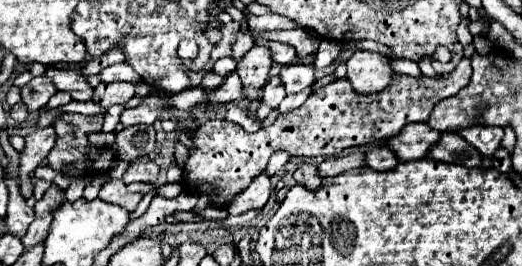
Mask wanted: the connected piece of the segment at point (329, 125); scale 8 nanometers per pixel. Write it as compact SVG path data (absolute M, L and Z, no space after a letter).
M461 59L461 63L449 75L441 75L441 77L427 77L427 75L409 77L409 75L403 75L403 73L393 73L391 85L387 85L379 93L369 93L369 95L357 93L347 77L335 79L331 85L313 91L305 105L301 105L299 109L289 111L289 113L279 113L271 127L259 129L255 133L247 133L237 123L229 123L229 121L223 121L223 119L211 119L211 121L203 123L191 135L193 147L189 149L189 157L187 157L187 163L183 167L183 191L193 193L193 195L207 195L215 207L225 209L241 191L245 191L249 187L249 183L257 175L261 175L265 171L267 161L269 161L273 151L285 149L291 157L319 157L319 155L321 157L333 157L333 155L339 155L341 151L345 151L349 147L367 145L367 143L375 143L375 141L387 141L387 139L399 135L405 125L427 121L435 103L445 99L445 97L457 95L469 83L469 77L471 77L471 61Z

